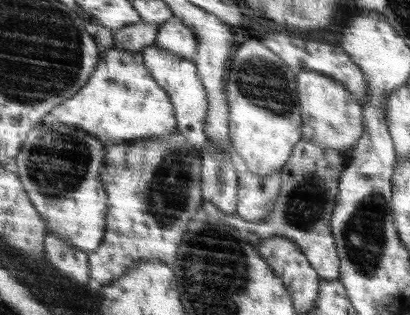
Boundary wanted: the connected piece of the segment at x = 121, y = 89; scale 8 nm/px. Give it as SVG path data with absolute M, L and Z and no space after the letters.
M140 52L110 53L101 56L96 73L88 85L52 113L51 120L80 126L111 148L136 142L146 136L166 136L177 127L178 117L168 93L151 76Z

